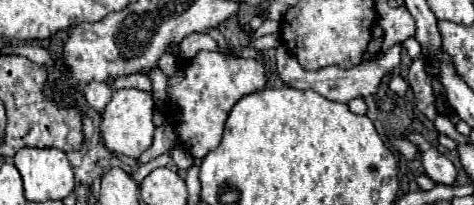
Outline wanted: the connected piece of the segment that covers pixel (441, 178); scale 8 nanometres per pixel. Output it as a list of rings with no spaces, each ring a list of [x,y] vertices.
[[[410,131],[406,135],[406,139],[418,147],[418,153],[420,153],[420,159],[422,159],[422,167],[424,167],[426,175],[434,183],[440,183],[440,185],[452,185],[454,183],[456,167],[452,165],[452,161],[446,155],[442,155],[436,149],[434,143],[430,143],[424,135],[420,135],[416,131]]]

